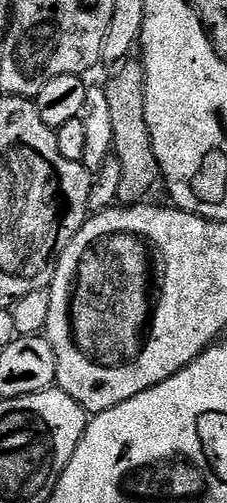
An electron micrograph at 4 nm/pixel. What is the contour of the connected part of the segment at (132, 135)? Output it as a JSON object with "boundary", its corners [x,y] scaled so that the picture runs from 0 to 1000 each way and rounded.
{"boundary":[[[564,119],[502,141],[463,177],[480,199],[480,225],[498,247],[498,312],[533,326],[533,374],[515,396],[542,410],[608,410],[630,394],[705,360],[692,310],[674,302],[674,278],[656,270],[656,247],[639,239],[639,151],[612,119]]]}

